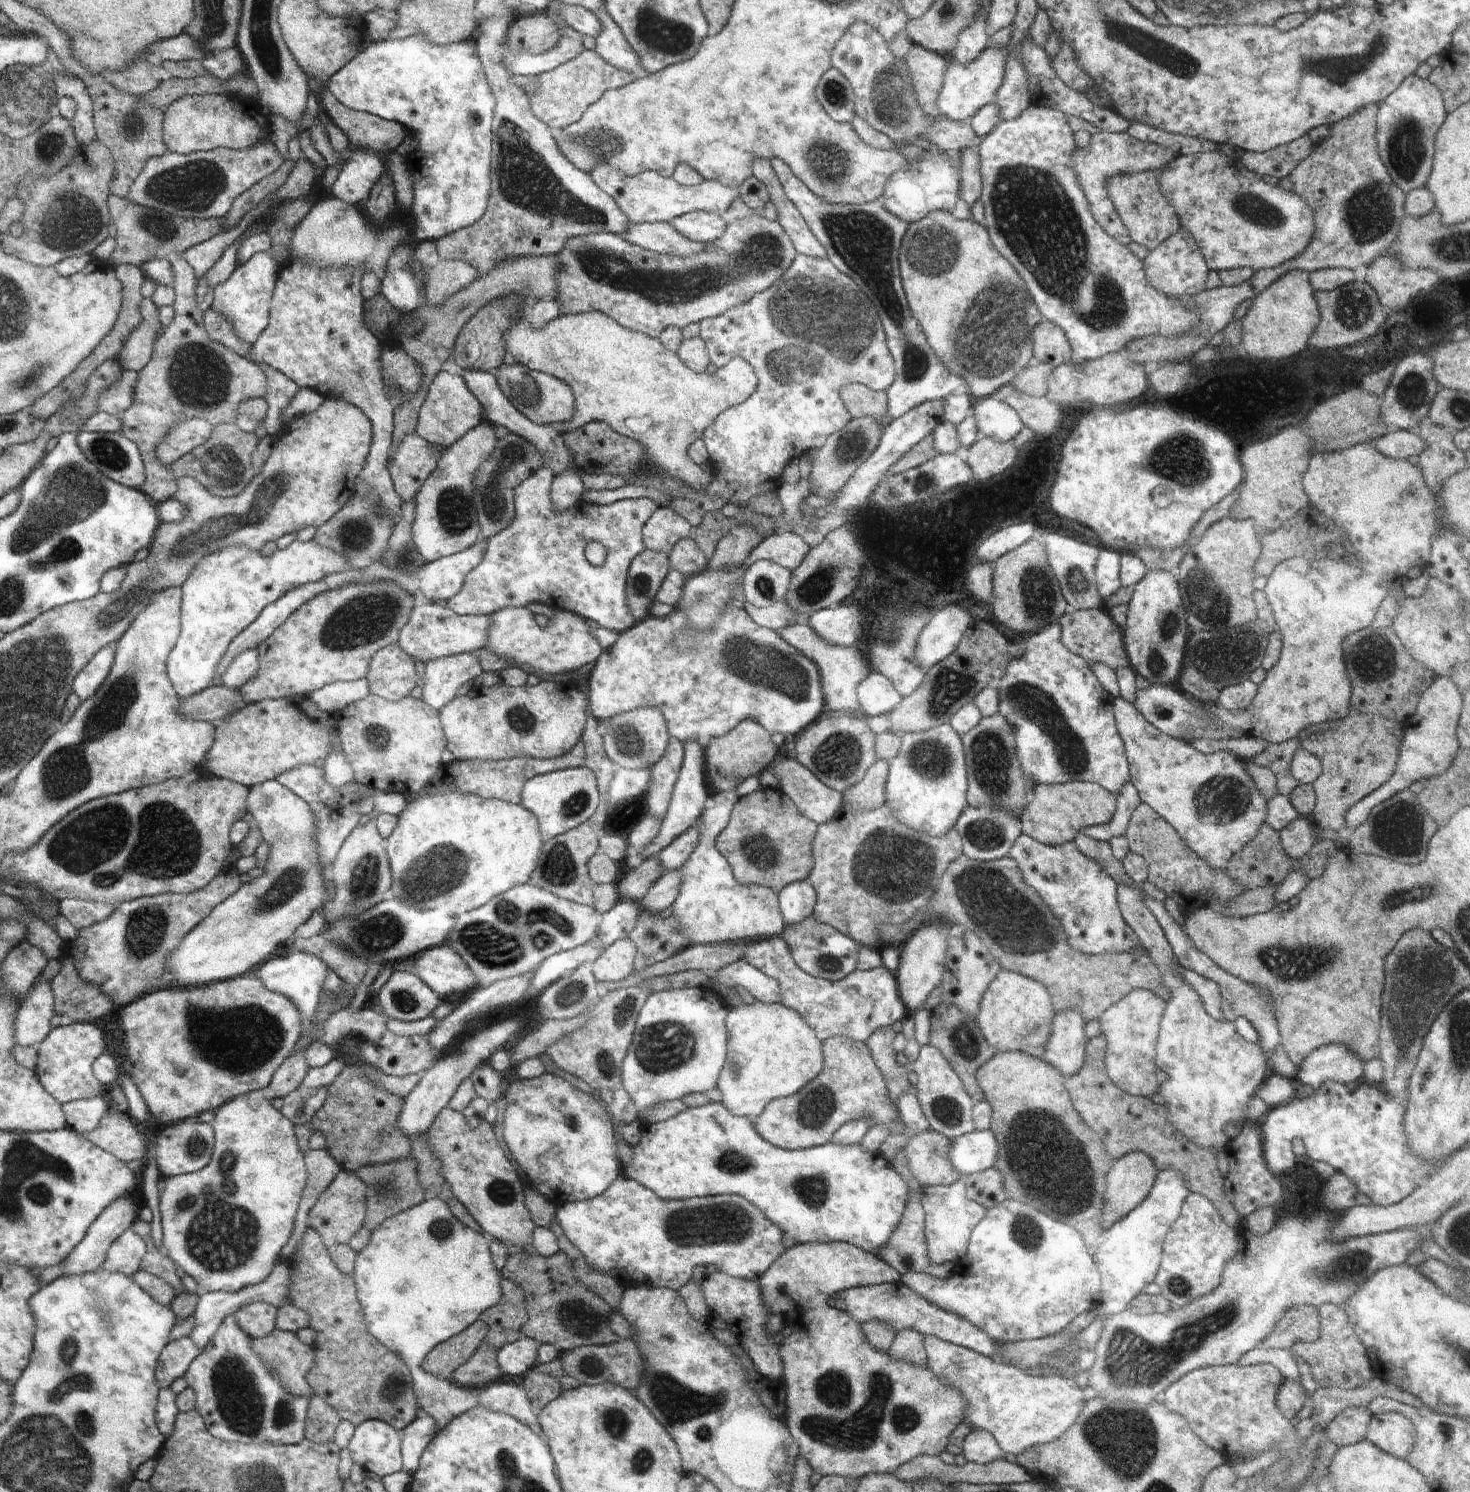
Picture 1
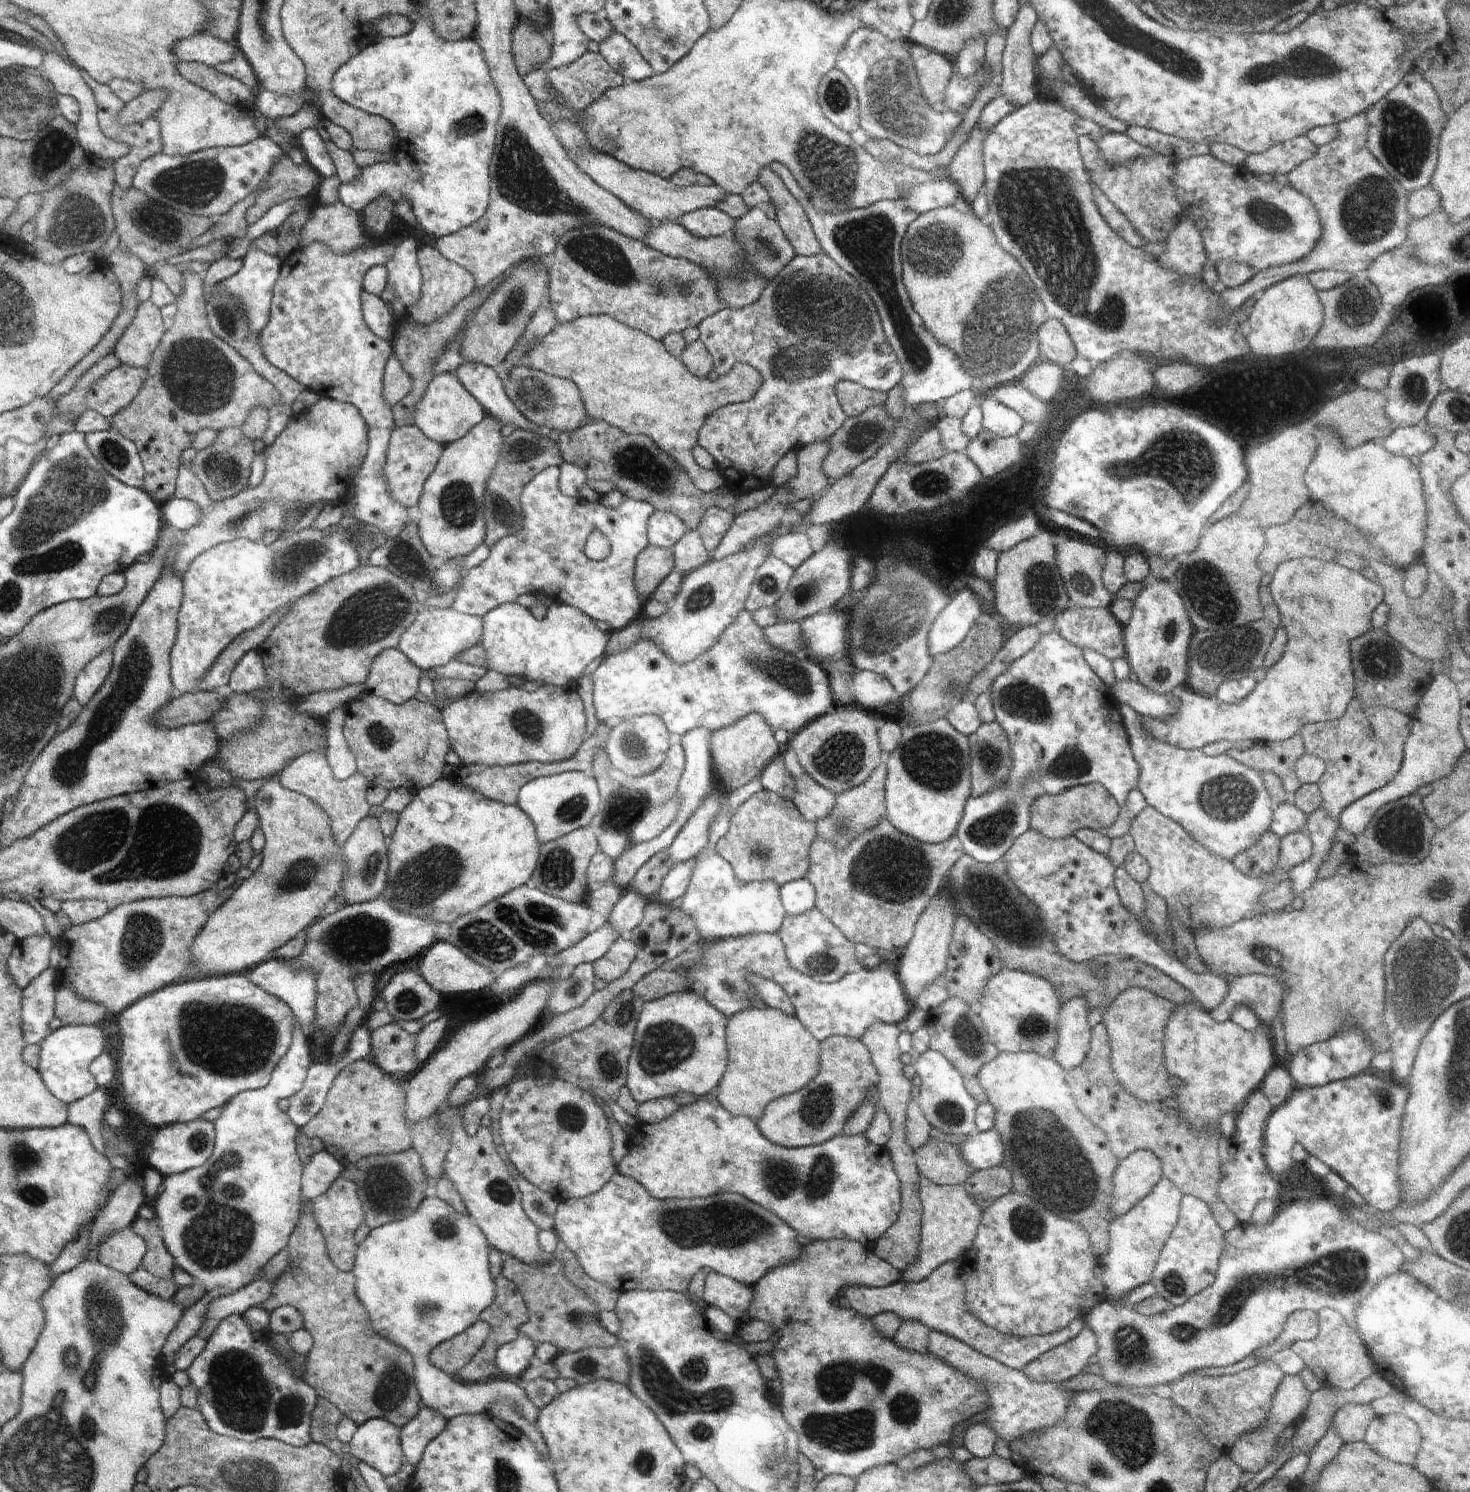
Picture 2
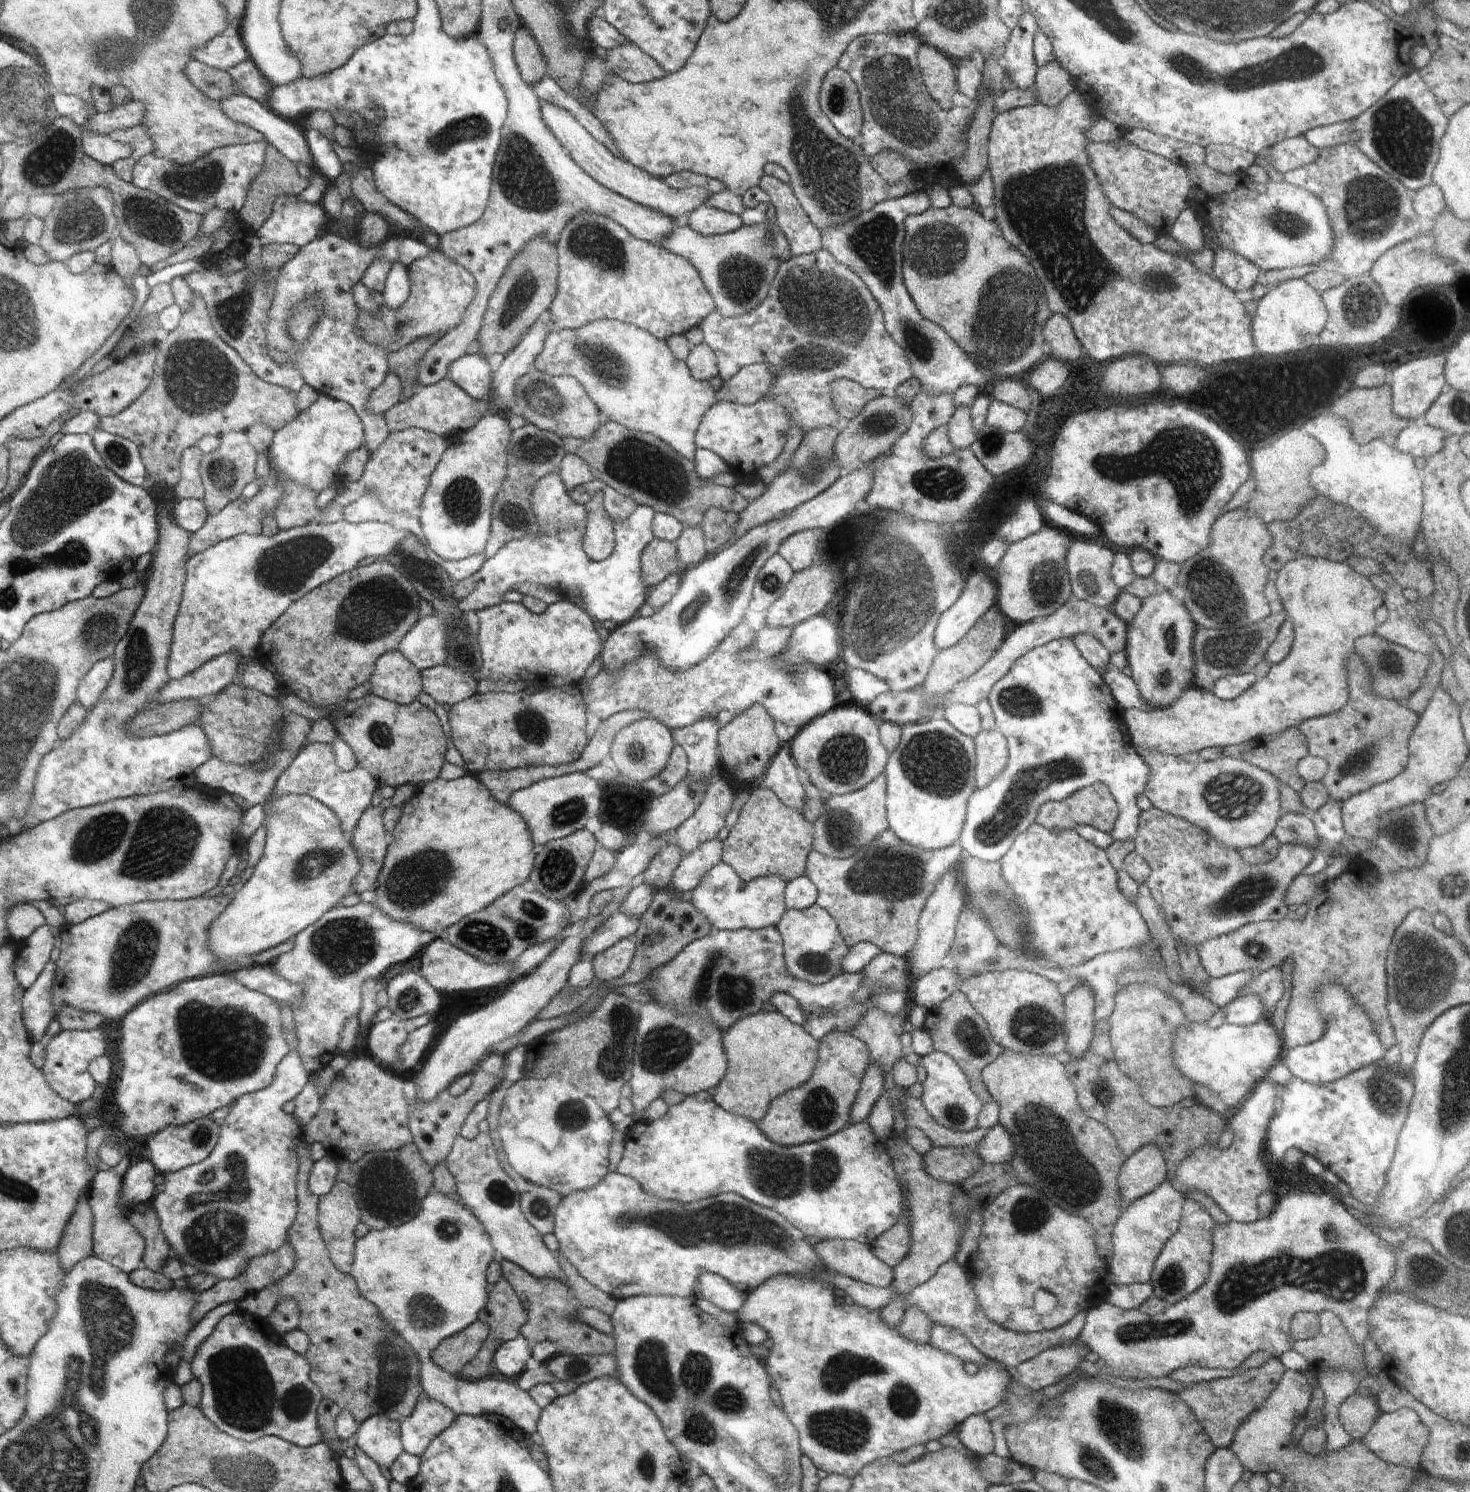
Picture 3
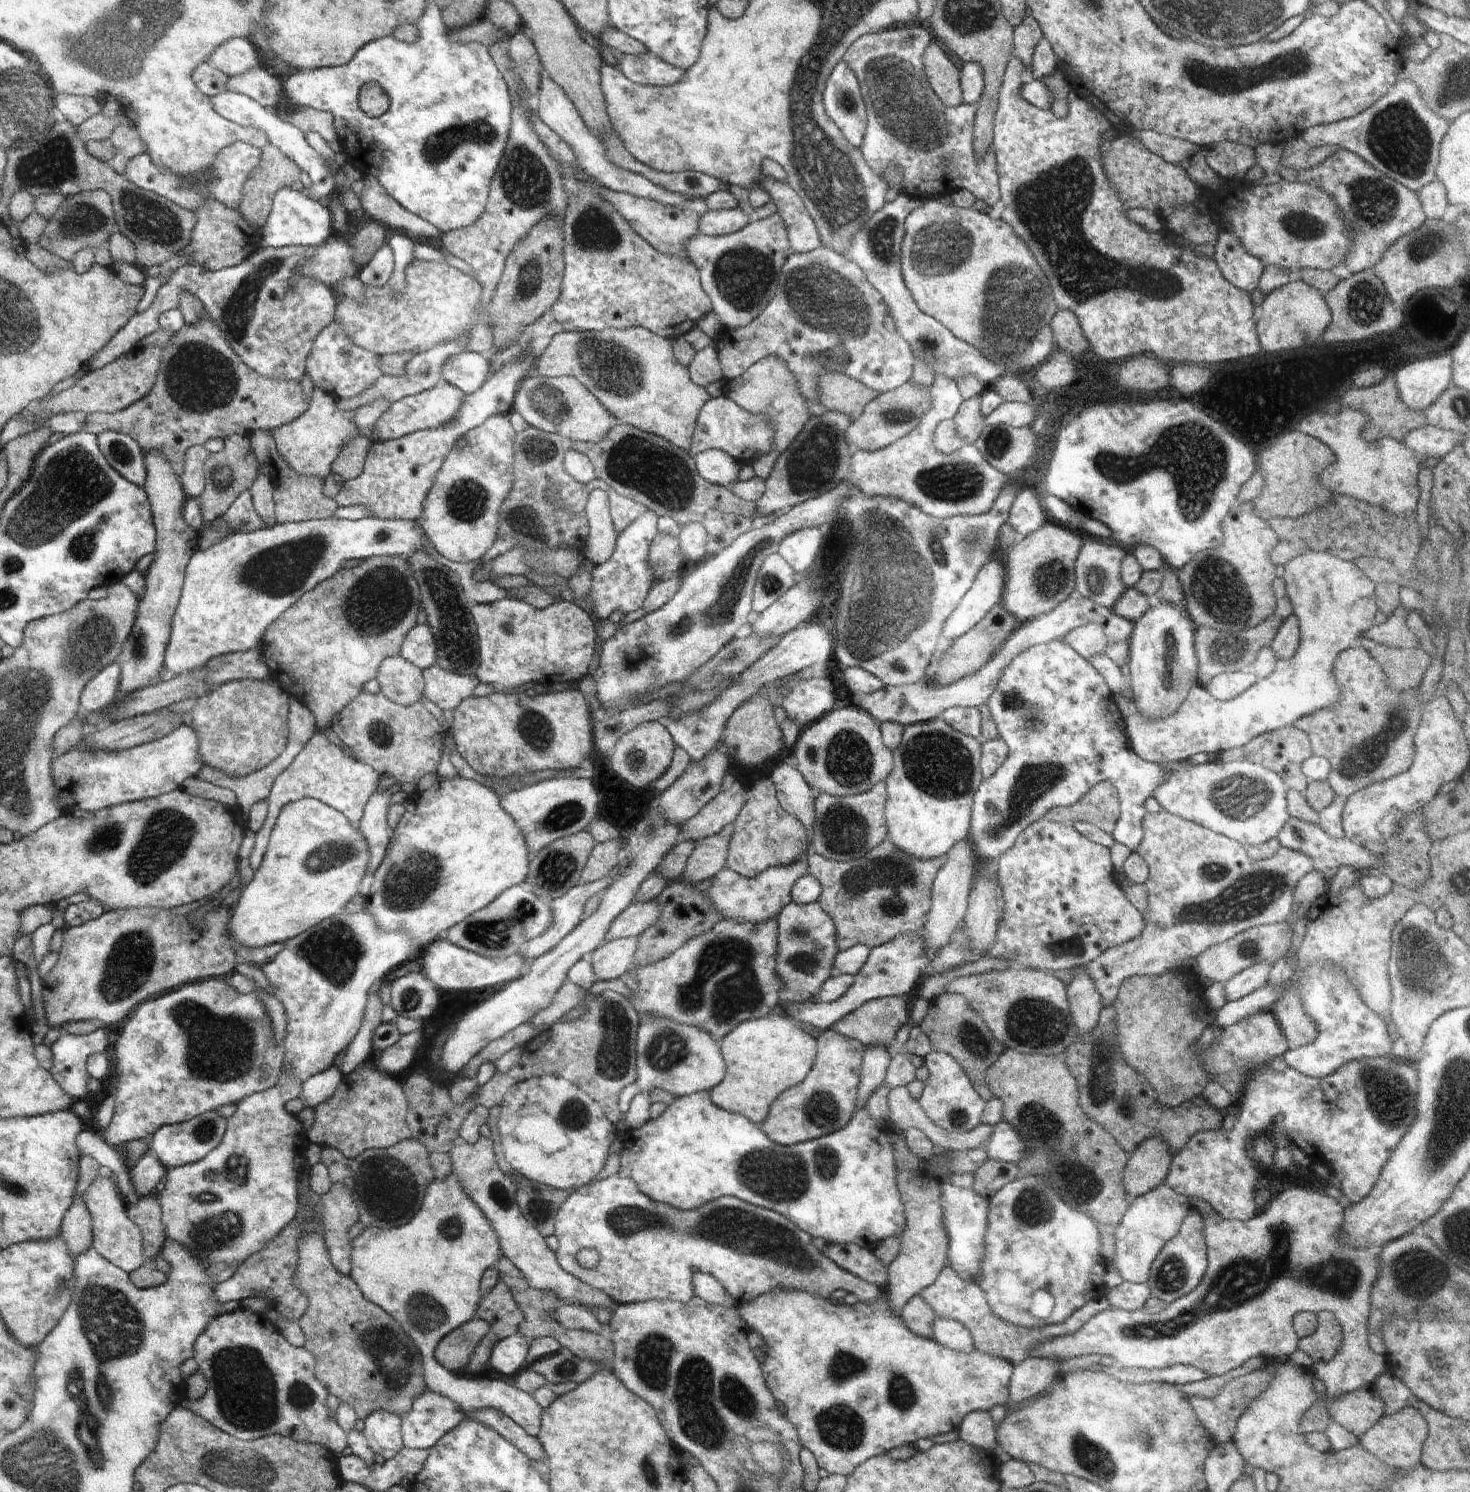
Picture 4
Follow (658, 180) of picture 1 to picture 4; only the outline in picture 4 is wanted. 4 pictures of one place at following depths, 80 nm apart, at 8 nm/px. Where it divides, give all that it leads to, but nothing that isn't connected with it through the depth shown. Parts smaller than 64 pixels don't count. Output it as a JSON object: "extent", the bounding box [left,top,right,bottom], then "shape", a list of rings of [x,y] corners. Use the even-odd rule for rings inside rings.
{"extent":[536,70,694,208],"shape":[[[544,70],[540,79],[539,87],[539,96],[537,98],[538,106],[536,111],[540,120],[545,122],[548,128],[551,128],[559,137],[562,137],[562,140],[565,140],[570,145],[580,168],[582,168],[590,178],[598,182],[602,187],[621,193],[628,193],[629,195],[634,195],[638,198],[654,199],[656,202],[661,202],[666,206],[681,206],[682,208],[684,208],[684,202],[688,199],[694,198],[670,192],[662,187],[653,185],[642,175],[616,166],[616,164],[609,159],[608,151],[605,149],[601,140],[596,138],[590,132],[590,129],[584,124],[584,121],[580,118],[578,109],[568,98],[564,89],[558,83],[555,83]]]}

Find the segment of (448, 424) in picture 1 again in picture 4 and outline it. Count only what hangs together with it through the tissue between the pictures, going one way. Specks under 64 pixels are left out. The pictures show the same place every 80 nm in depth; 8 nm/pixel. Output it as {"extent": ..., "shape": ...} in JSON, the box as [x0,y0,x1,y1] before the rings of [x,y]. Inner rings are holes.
{"extent":[372,382,465,441],"shape":[[[442,382],[424,392],[401,398],[399,401],[393,402],[388,410],[376,420],[372,431],[376,438],[373,438],[373,440],[387,441],[422,429],[441,427],[456,417],[465,396],[459,388]]]}

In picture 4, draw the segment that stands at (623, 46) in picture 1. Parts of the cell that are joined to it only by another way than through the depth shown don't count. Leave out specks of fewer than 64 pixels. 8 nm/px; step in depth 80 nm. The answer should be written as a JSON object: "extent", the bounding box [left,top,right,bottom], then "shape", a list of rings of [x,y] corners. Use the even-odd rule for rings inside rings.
{"extent":[616,53,687,87],"shape":[[[645,53],[644,55],[625,55],[621,60],[616,59],[616,67],[626,78],[639,85],[652,85],[657,87],[667,87],[675,85],[683,79],[687,70],[669,65],[665,60],[655,57],[652,53]]]}

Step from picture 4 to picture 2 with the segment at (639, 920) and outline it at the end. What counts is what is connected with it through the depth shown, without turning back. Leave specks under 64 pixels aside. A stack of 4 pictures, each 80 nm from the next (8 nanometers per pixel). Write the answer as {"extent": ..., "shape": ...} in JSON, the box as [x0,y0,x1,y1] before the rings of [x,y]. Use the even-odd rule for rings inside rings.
{"extent":[549,919,620,970],"shape":[[[605,919],[597,931],[582,937],[574,946],[557,953],[557,958],[549,963],[549,970],[554,967],[576,966],[580,963],[592,964],[608,952],[612,943],[620,937],[615,926]]]}

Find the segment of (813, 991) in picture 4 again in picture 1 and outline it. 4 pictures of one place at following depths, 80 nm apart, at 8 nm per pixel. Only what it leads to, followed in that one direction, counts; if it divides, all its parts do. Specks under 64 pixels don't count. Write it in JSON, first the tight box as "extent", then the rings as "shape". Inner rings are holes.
{"extent":[780,914,860,981],"shape":[[[813,914],[799,923],[785,925],[780,938],[788,945],[798,968],[810,976],[839,981],[857,969],[860,944],[833,926],[820,922]]]}

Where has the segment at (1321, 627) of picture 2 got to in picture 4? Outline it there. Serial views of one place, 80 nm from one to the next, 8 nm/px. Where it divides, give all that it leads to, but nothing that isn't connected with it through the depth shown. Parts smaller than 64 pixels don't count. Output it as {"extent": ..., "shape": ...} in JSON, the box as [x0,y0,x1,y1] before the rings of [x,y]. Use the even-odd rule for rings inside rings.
{"extent":[1125,550,1379,764],"shape":[[[1308,550],[1286,564],[1284,582],[1294,606],[1294,614],[1300,620],[1301,637],[1297,653],[1287,663],[1279,665],[1278,670],[1268,678],[1259,680],[1236,698],[1227,701],[1218,700],[1202,684],[1197,683],[1190,687],[1190,692],[1180,708],[1168,718],[1150,720],[1138,711],[1132,711],[1130,716],[1125,718],[1125,725],[1131,749],[1140,758],[1162,764],[1184,761],[1198,753],[1237,749],[1261,734],[1292,727],[1297,718],[1326,708],[1338,700],[1339,688],[1333,675],[1334,660],[1342,651],[1354,648],[1361,634],[1376,624],[1374,618],[1379,610],[1375,599],[1376,584],[1368,580],[1354,566],[1354,562],[1346,562],[1346,559],[1341,559],[1330,552],[1314,552],[1314,550]]]}

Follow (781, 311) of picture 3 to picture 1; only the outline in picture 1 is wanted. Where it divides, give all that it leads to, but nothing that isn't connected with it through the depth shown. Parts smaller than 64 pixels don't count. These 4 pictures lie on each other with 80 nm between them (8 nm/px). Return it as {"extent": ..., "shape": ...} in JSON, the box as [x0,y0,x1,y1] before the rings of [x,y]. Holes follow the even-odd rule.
{"extent":[697,254,896,506],"shape":[[[797,254],[786,272],[777,281],[774,281],[770,288],[755,294],[749,301],[737,307],[725,310],[721,315],[701,320],[699,325],[699,337],[705,342],[710,362],[714,366],[720,368],[734,357],[740,357],[752,366],[757,376],[757,389],[744,402],[723,410],[718,415],[718,418],[714,420],[712,428],[705,430],[702,436],[704,446],[711,456],[710,463],[713,468],[713,481],[704,489],[698,489],[697,491],[713,494],[715,497],[722,497],[727,503],[734,503],[737,506],[738,502],[744,505],[749,501],[748,504],[750,504],[750,501],[754,500],[755,497],[762,496],[758,494],[766,492],[776,493],[776,490],[778,490],[782,483],[781,472],[786,462],[791,458],[800,458],[810,449],[819,449],[826,442],[828,436],[839,431],[843,426],[846,426],[847,422],[852,420],[851,414],[843,406],[842,398],[839,395],[841,386],[858,383],[871,388],[873,391],[886,391],[887,388],[892,386],[896,378],[894,359],[890,354],[886,335],[883,331],[883,324],[881,323],[876,307],[866,294],[863,293],[863,290],[859,288],[858,284],[849,276],[846,276],[846,274],[840,272],[827,258],[812,258],[803,254]]]}

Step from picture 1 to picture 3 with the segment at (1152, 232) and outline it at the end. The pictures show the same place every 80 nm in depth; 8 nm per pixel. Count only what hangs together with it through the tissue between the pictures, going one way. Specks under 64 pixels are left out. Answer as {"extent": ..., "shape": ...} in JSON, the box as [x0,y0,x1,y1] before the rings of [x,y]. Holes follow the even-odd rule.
{"extent":[1085,142,1192,237],"shape":[[[1089,142],[1085,147],[1090,166],[1111,204],[1154,227],[1158,237],[1168,233],[1180,213],[1191,206],[1192,192],[1185,165],[1170,162],[1129,142],[1123,147]]]}

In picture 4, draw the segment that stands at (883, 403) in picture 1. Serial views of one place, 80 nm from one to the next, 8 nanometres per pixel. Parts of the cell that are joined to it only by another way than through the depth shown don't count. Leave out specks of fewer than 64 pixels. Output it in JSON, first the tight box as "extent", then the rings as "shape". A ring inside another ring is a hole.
{"extent":[817,373,880,420],"shape":[[[826,373],[820,376],[817,382],[817,391],[821,404],[828,411],[838,411],[848,415],[851,420],[857,419],[862,414],[864,407],[874,400],[880,393],[869,389],[856,379],[842,373]]]}

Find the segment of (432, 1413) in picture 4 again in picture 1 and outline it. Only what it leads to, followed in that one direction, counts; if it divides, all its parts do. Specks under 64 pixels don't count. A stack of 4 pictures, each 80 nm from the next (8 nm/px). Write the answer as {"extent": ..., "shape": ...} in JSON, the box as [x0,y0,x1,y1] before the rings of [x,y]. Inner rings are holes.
{"extent":[401,1413,438,1475],"shape":[[[420,1413],[401,1433],[403,1470],[409,1475],[416,1472],[420,1457],[430,1441],[437,1435],[438,1425],[428,1413]]]}

